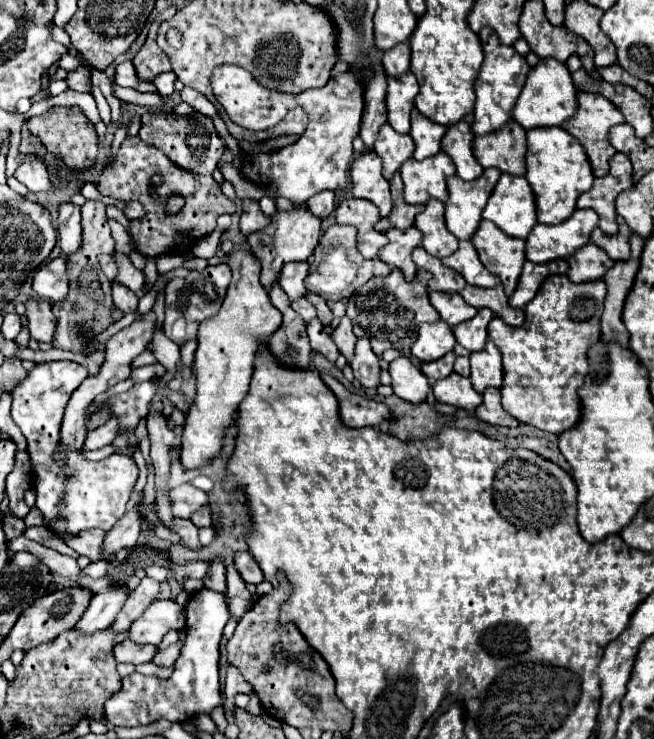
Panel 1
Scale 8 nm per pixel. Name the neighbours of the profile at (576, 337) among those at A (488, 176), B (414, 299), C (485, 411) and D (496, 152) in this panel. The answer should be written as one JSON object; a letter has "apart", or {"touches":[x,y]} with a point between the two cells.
{"A":"apart","B":"apart","C":{"touches":[506,410]},"D":"apart"}

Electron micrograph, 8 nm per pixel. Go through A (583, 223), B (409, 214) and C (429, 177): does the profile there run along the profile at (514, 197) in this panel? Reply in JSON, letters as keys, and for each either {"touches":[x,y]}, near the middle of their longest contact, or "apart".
{"A":{"touches":[531,230]},"B":"apart","C":"apart"}

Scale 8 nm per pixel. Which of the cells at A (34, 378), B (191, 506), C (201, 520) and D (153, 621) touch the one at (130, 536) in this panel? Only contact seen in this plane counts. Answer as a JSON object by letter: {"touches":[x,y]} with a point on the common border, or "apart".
{"A":{"touches":[116,522]},"B":"apart","C":"apart","D":"apart"}

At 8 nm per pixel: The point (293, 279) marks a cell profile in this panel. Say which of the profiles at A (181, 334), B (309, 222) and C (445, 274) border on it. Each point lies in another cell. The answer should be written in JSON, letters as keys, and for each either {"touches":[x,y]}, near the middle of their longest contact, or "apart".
{"A":"apart","B":{"touches":[288,263]},"C":"apart"}

